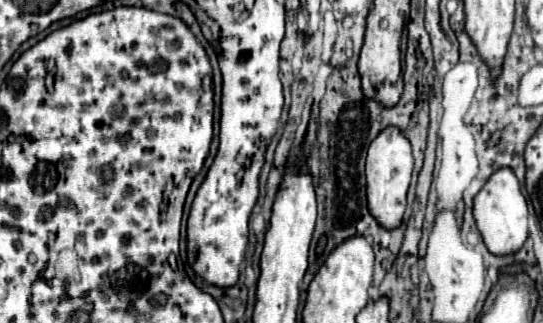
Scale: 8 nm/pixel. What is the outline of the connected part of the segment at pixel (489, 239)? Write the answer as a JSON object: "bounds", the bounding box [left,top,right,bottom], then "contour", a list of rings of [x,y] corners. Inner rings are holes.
{"bounds":[473,168,527,256],"contour":[[[509,168],[497,170],[475,196],[473,216],[487,250],[495,256],[515,254],[527,240],[527,202],[519,190],[519,182]]]}

